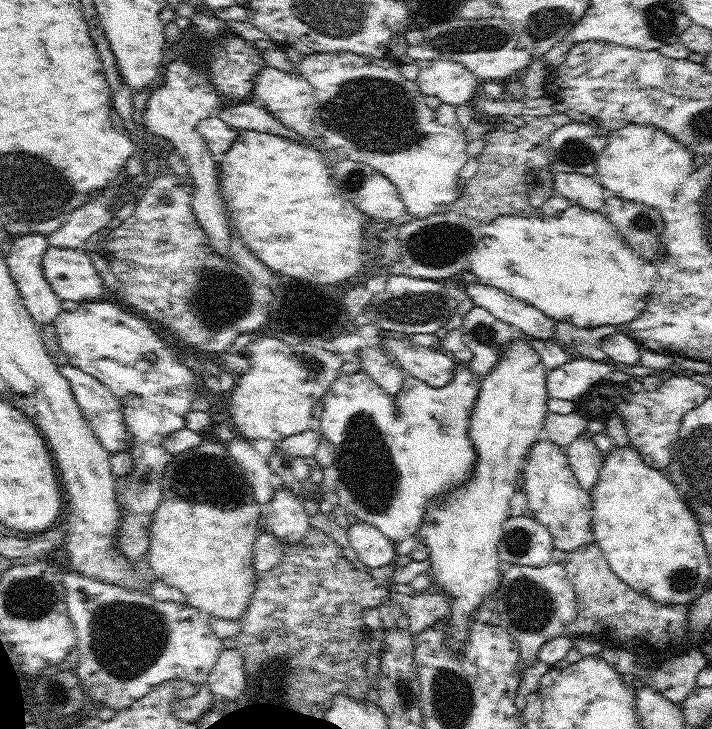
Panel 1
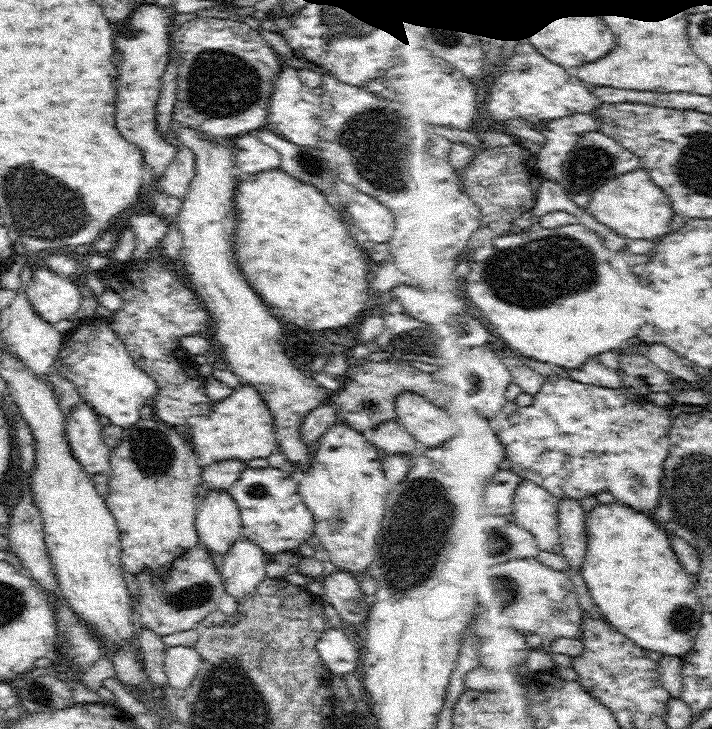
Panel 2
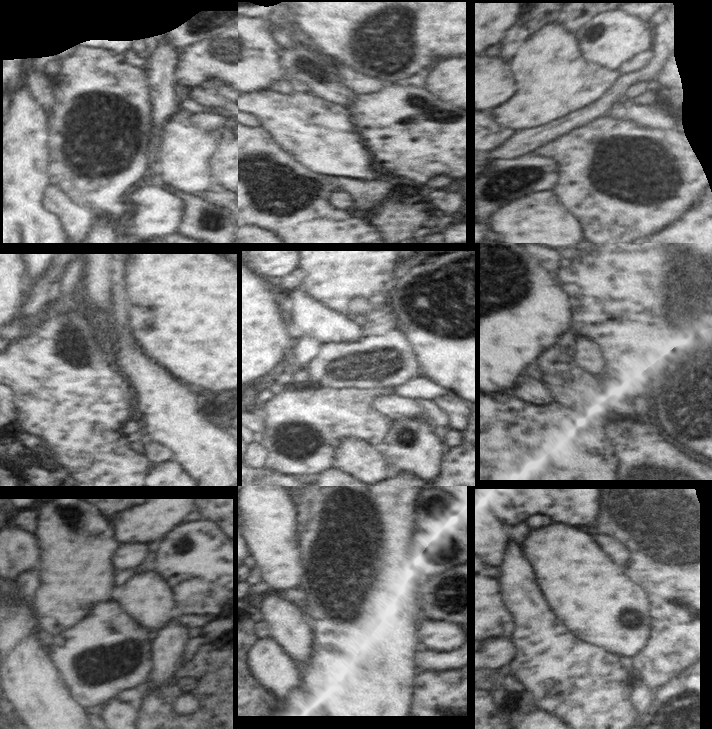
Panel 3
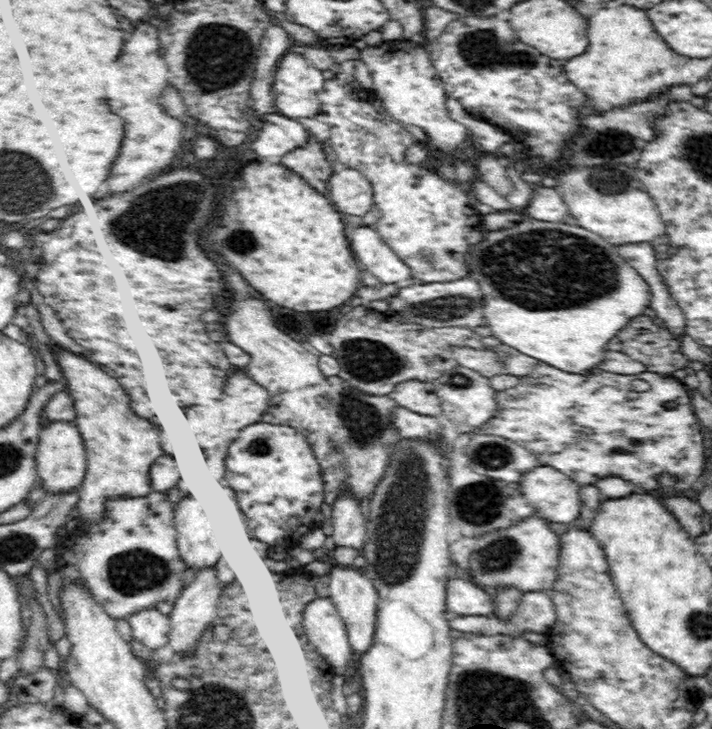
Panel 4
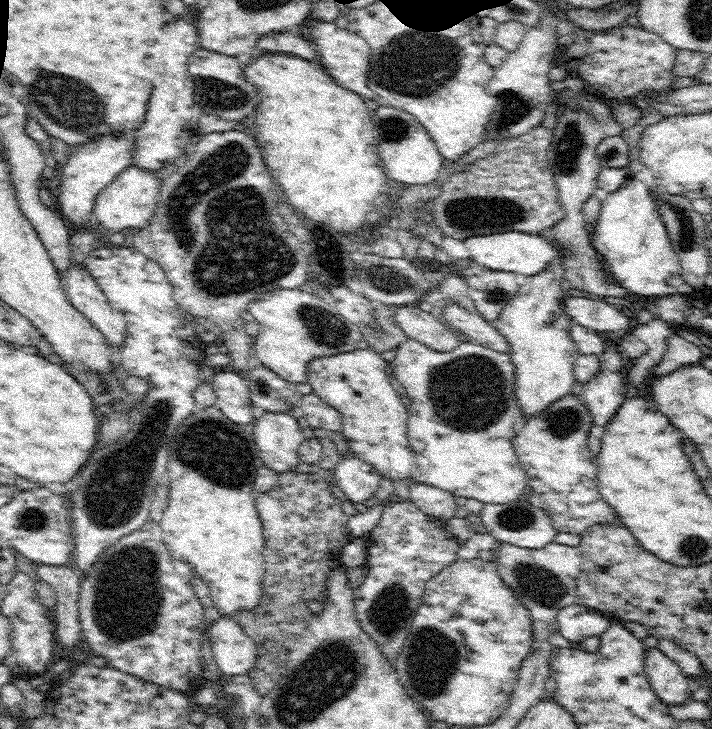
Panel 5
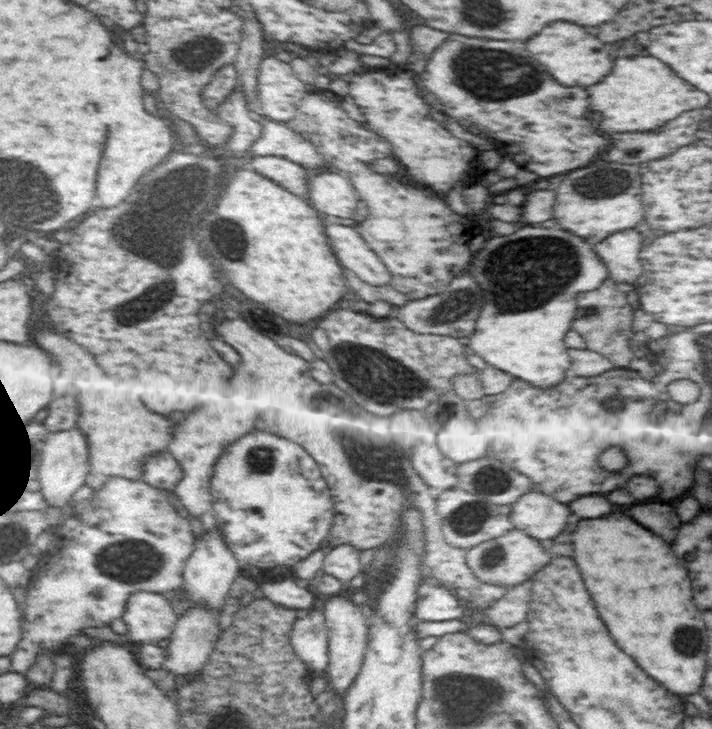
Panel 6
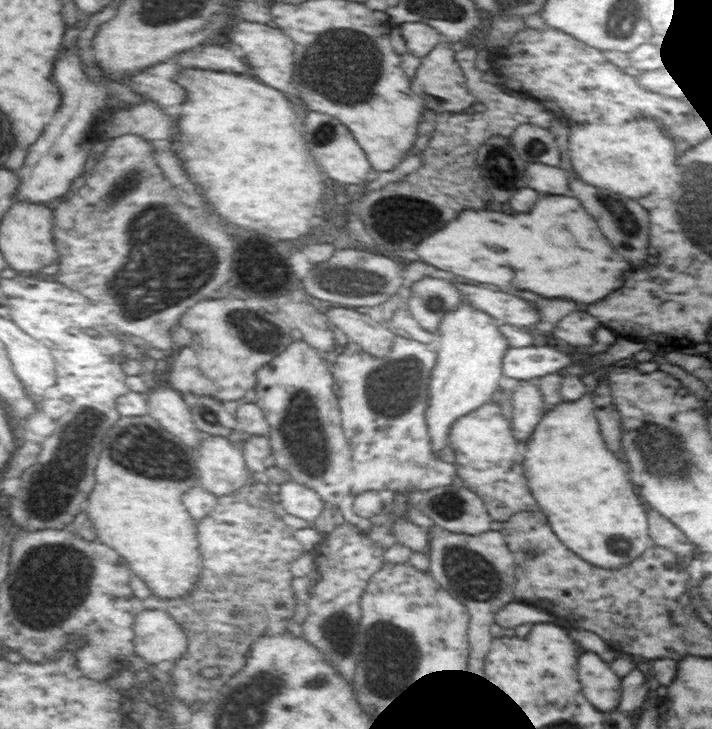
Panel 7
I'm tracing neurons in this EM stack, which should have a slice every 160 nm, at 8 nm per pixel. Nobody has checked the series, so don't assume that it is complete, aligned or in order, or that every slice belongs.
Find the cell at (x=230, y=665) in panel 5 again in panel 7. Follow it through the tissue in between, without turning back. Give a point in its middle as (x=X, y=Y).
(x=160, y=641)

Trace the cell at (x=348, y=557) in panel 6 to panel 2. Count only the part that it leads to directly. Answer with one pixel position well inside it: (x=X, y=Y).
(x=345, y=490)

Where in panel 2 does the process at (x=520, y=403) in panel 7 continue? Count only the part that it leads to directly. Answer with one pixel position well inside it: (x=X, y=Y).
(x=571, y=515)

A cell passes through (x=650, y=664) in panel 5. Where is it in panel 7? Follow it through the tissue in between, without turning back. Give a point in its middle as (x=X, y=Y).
(x=600, y=686)

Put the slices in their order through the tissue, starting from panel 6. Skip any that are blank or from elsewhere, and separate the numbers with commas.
6, 4, 3, 2, 1, 7, 5

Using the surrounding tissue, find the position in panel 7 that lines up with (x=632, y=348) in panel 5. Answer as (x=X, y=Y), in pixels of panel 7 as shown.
(x=574, y=341)

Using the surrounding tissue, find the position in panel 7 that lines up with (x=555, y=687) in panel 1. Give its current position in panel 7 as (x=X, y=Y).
(x=499, y=655)

